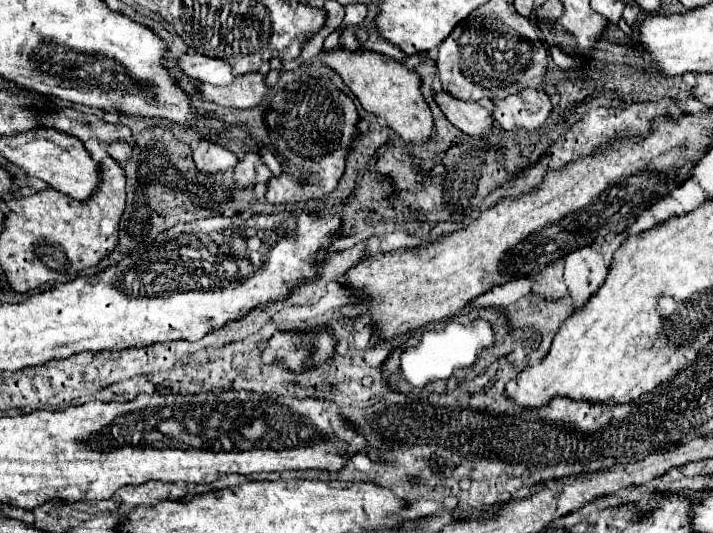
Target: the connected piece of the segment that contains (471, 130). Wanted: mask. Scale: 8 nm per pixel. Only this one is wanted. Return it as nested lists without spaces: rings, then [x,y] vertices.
[[[435,92],[433,94],[437,106],[445,114],[445,118],[457,126],[461,132],[469,136],[479,136],[483,132],[489,132],[493,128],[493,118],[491,112],[485,110],[477,102],[463,102],[453,98],[447,92]]]

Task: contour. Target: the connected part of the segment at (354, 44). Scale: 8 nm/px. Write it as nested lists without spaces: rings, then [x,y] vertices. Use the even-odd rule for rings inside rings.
[[[349,26],[343,30],[343,36],[341,36],[341,46],[347,48],[347,50],[359,50],[359,42],[355,38],[355,30],[359,30],[359,26]]]

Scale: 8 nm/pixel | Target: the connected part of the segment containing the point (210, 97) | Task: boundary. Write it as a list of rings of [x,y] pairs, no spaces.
[[[243,74],[239,76],[231,86],[211,86],[211,84],[199,84],[201,100],[215,102],[225,108],[253,108],[259,106],[261,100],[267,94],[263,74]]]

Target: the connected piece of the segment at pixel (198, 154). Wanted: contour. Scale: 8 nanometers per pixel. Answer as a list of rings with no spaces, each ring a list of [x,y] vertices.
[[[199,140],[197,148],[193,150],[193,162],[201,172],[225,172],[239,162],[239,156],[215,142]]]

